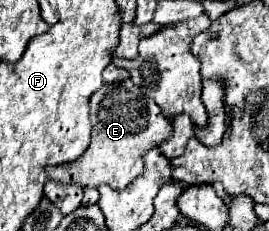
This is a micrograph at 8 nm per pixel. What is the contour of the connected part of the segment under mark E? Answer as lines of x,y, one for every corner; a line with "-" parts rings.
123,79
117,83
103,83
99,87
99,91
93,93
93,97
91,97
91,123
93,123
91,145
87,147
83,157
79,157
79,161
73,161
71,165
51,167
49,179
59,181
59,183
77,183
81,187
99,187
101,183
107,183
113,189
125,189
143,171
143,155
151,147
157,147
161,141
169,139
173,135
171,121
165,119
165,115
155,105
155,101
145,97
145,93
131,79

